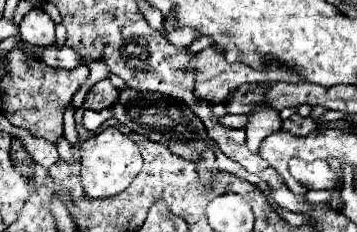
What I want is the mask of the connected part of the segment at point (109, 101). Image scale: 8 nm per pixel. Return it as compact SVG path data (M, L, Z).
M100 80L98 84L92 86L92 90L88 92L88 98L86 102L76 110L76 128L82 128L82 118L80 118L80 112L84 110L104 110L104 108L110 108L114 104L114 98L118 96L118 90L110 84L110 80Z

